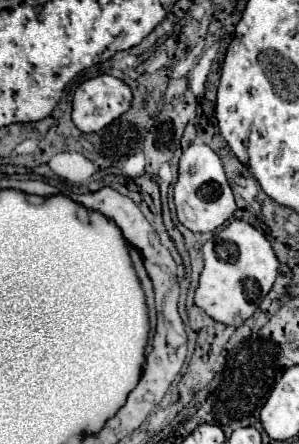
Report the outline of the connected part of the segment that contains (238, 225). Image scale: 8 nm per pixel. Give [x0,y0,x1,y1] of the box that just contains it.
[194,220,280,326]

